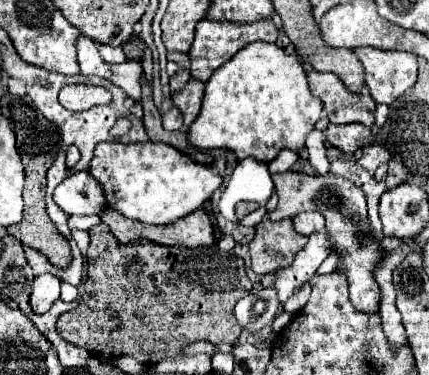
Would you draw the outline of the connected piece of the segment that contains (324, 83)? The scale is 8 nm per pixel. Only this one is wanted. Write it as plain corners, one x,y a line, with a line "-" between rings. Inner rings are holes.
316,70
308,74
308,84
310,92
322,100
332,124
374,124
376,102
368,92
350,92
336,74
322,74

